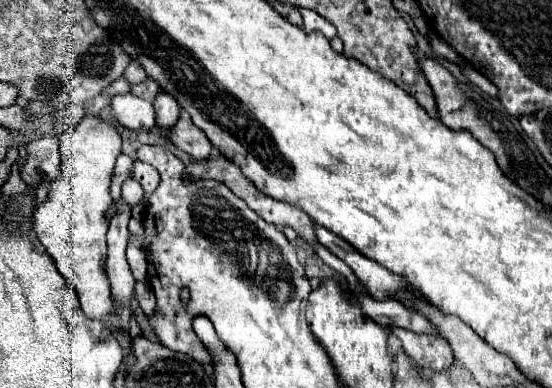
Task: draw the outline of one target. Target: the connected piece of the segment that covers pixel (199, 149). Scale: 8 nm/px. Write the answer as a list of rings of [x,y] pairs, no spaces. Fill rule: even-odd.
[[[183,110],[179,112],[179,120],[175,122],[175,128],[169,130],[169,138],[177,148],[185,150],[195,160],[207,160],[209,152],[213,148],[205,136],[205,132],[201,128],[197,128],[191,122],[191,116],[187,116],[187,112],[183,112]]]

